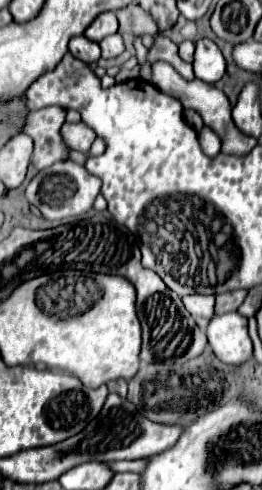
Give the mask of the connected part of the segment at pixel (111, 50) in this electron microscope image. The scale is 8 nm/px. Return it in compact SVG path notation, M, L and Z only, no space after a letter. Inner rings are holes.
M114 33L114 35L108 35L102 43L102 59L114 59L118 57L120 53L124 53L124 41L122 41L122 35L120 33Z

